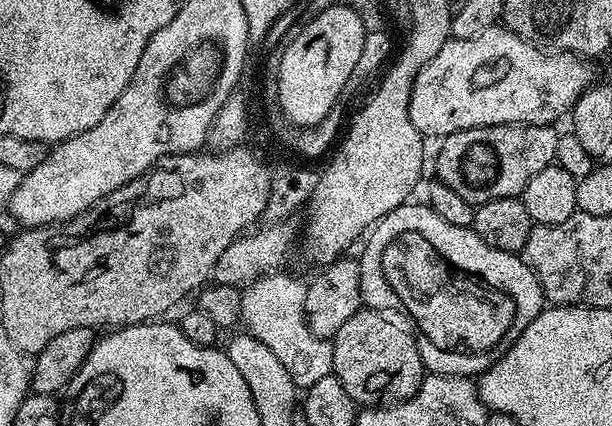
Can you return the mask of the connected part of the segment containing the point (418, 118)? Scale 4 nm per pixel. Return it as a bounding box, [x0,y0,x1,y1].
[410,27,594,139]

